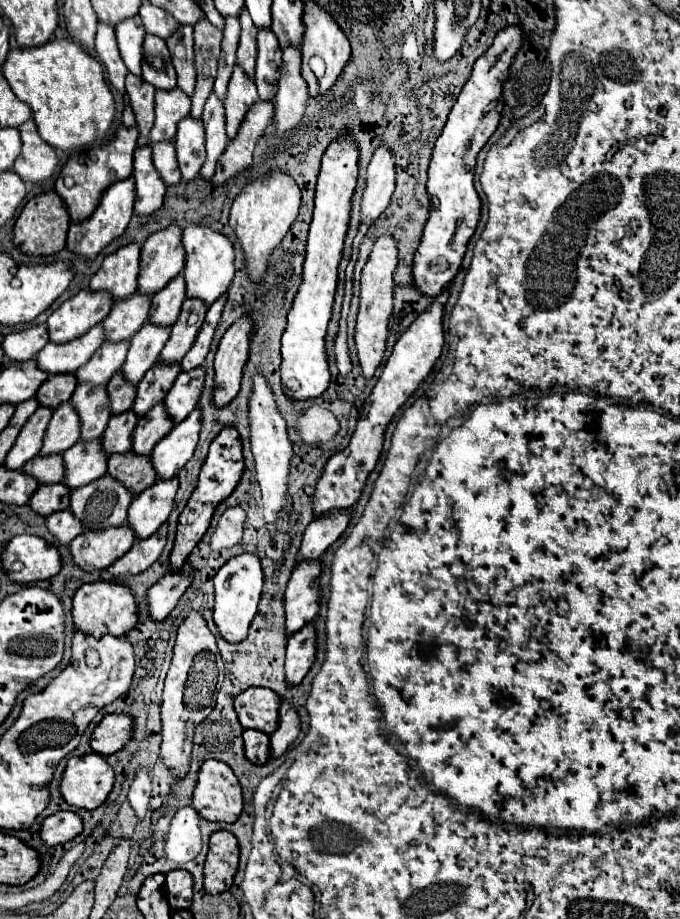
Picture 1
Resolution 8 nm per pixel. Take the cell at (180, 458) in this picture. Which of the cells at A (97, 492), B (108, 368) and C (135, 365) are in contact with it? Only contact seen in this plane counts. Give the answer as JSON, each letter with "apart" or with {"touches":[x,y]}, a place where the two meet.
{"A":"apart","B":"apart","C":"apart"}

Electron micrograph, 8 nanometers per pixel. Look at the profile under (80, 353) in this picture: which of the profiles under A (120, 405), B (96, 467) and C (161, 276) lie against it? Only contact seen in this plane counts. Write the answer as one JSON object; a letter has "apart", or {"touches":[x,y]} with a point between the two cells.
{"A":"apart","B":"apart","C":"apart"}

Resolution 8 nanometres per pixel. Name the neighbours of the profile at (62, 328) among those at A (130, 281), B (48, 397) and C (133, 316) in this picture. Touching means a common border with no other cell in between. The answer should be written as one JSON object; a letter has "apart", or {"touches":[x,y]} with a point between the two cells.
{"A":{"touches":[103,290]},"B":"apart","C":{"touches":[109,312]}}

